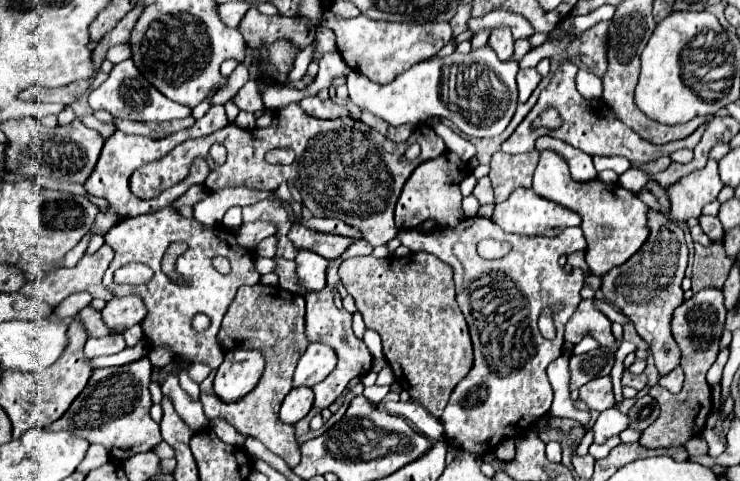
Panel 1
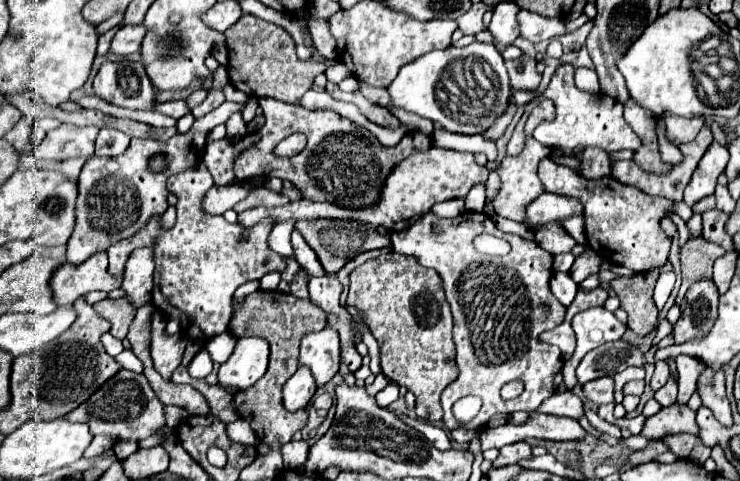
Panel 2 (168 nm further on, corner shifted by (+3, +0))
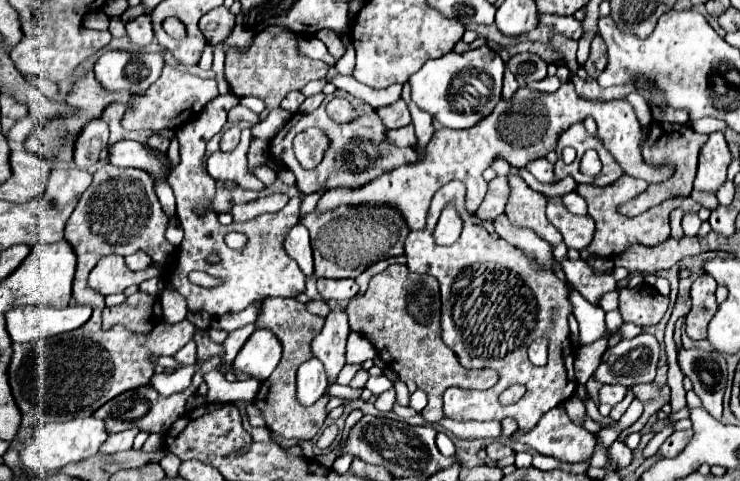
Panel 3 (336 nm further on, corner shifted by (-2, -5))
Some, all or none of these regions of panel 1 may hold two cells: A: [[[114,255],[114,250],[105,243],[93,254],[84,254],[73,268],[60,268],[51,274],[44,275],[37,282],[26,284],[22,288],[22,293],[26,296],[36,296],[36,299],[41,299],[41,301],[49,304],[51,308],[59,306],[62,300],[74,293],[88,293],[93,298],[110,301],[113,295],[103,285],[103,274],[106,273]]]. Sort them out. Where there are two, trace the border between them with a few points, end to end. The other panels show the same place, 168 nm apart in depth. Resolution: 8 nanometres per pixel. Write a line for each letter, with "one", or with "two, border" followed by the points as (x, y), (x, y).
A: one

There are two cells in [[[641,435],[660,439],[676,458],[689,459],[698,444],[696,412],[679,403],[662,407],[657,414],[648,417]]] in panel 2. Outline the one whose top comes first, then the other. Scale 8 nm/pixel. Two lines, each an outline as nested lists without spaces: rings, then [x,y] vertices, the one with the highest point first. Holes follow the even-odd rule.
[[[675,403],[662,407],[657,414],[648,417],[641,435],[661,439],[666,435],[683,432],[698,435],[696,412],[690,410],[687,405]]]
[[[686,432],[666,435],[660,441],[665,443],[666,449],[678,459],[689,459],[690,452],[698,444],[697,436]]]

